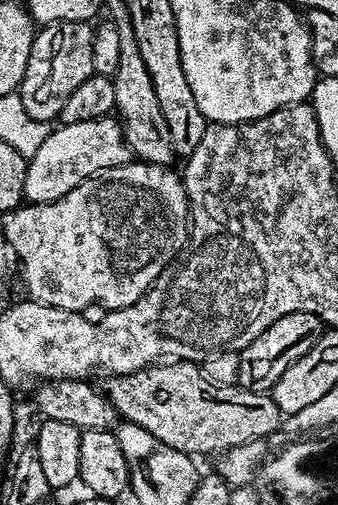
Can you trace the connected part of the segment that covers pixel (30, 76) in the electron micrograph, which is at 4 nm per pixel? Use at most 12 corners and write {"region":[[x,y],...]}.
{"region":[[94,27],[36,31],[17,93],[33,119],[59,117],[95,75]]}

